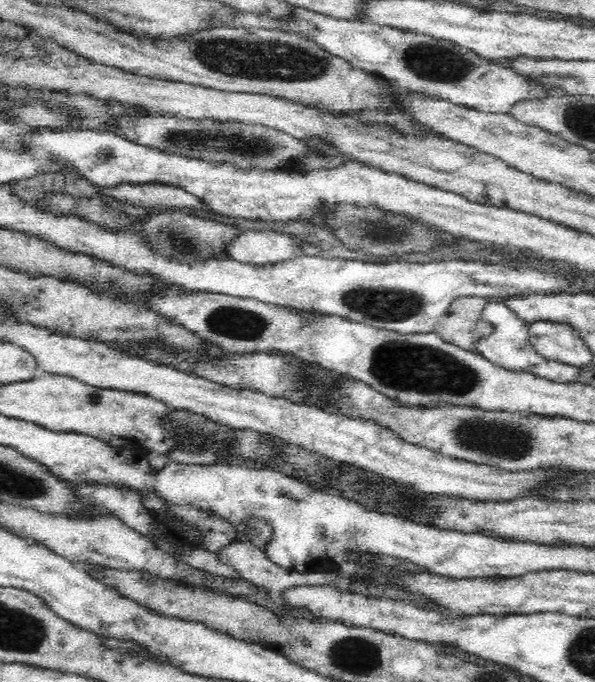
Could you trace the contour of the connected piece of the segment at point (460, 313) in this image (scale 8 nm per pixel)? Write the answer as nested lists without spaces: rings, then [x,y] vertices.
[[[464,297],[454,301],[434,327],[434,333],[450,344],[477,352],[477,342],[492,334],[493,326],[482,318],[489,298]]]

